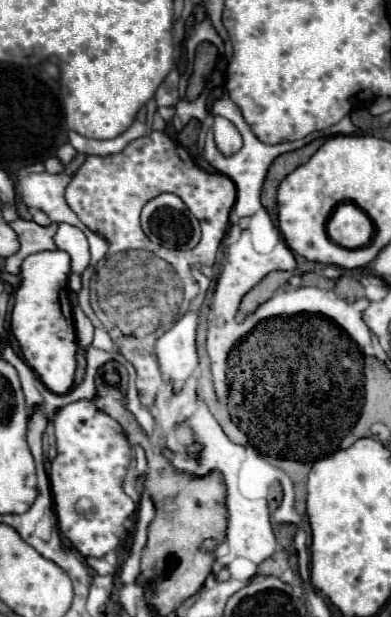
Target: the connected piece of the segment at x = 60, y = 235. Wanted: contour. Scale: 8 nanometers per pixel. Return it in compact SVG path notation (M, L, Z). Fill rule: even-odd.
M60 224L56 232L56 246L72 256L72 274L70 274L70 288L74 292L80 290L80 274L90 264L90 250L88 250L88 238L86 234L72 226L72 224Z

